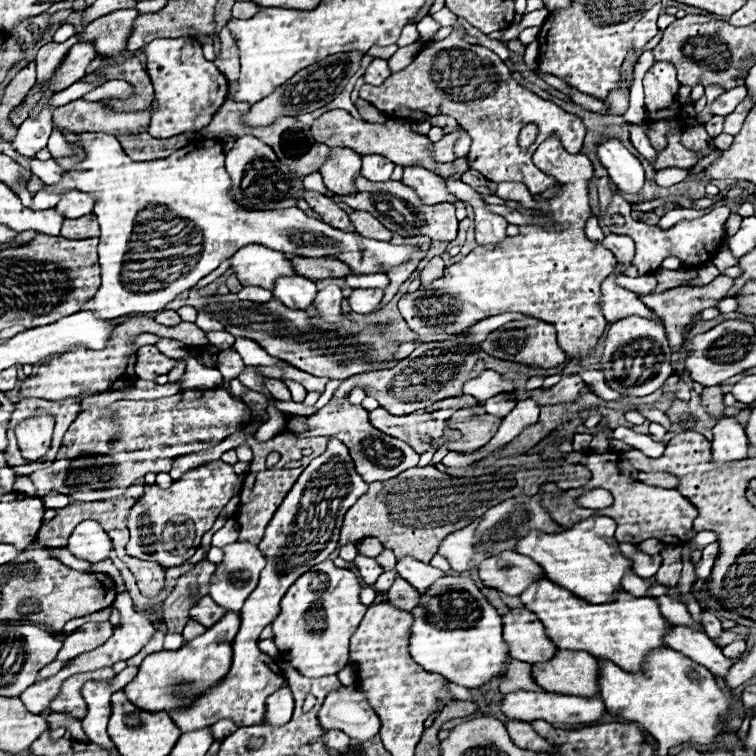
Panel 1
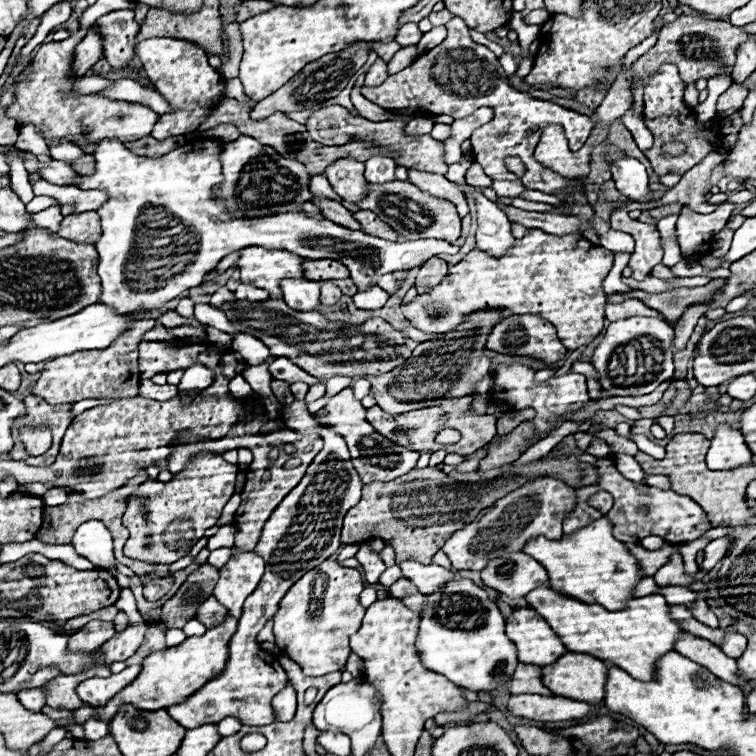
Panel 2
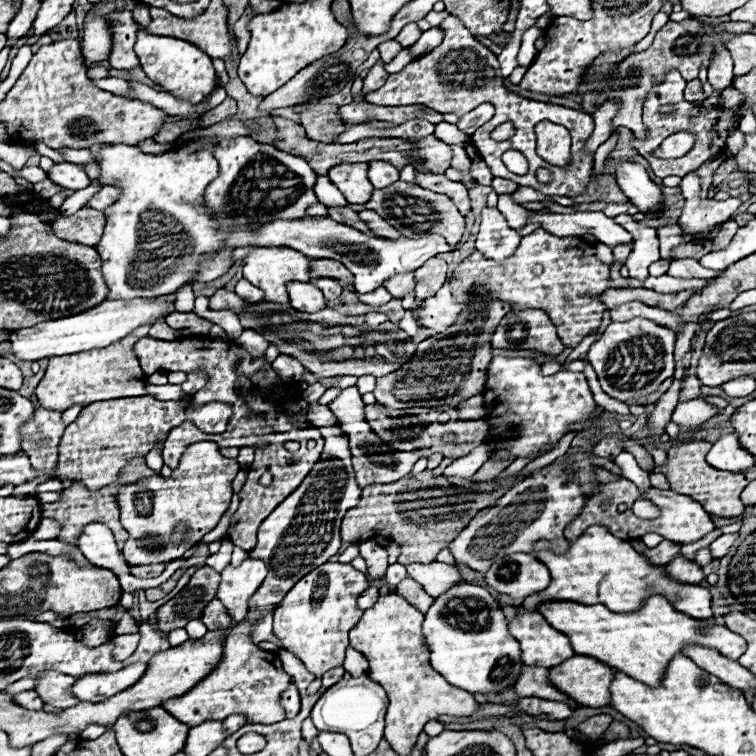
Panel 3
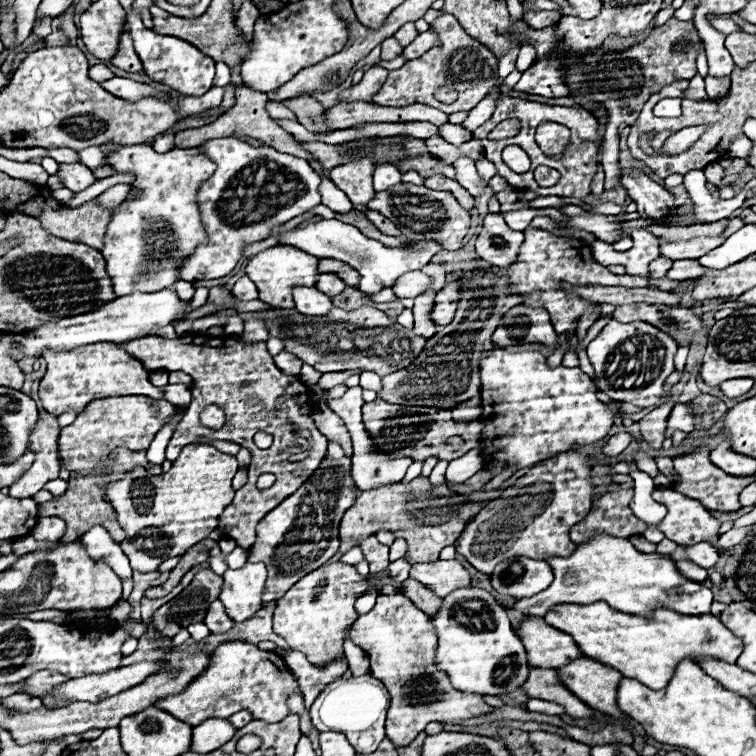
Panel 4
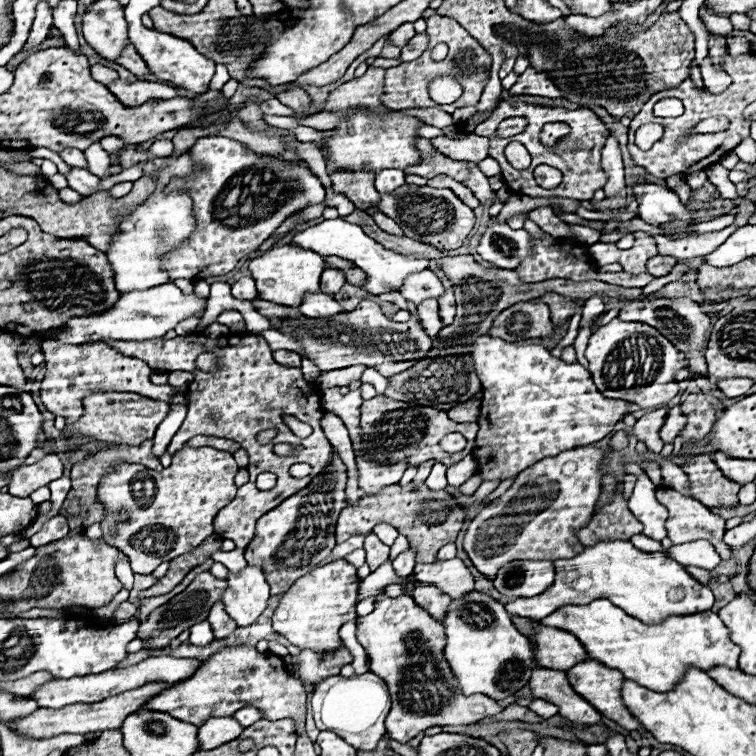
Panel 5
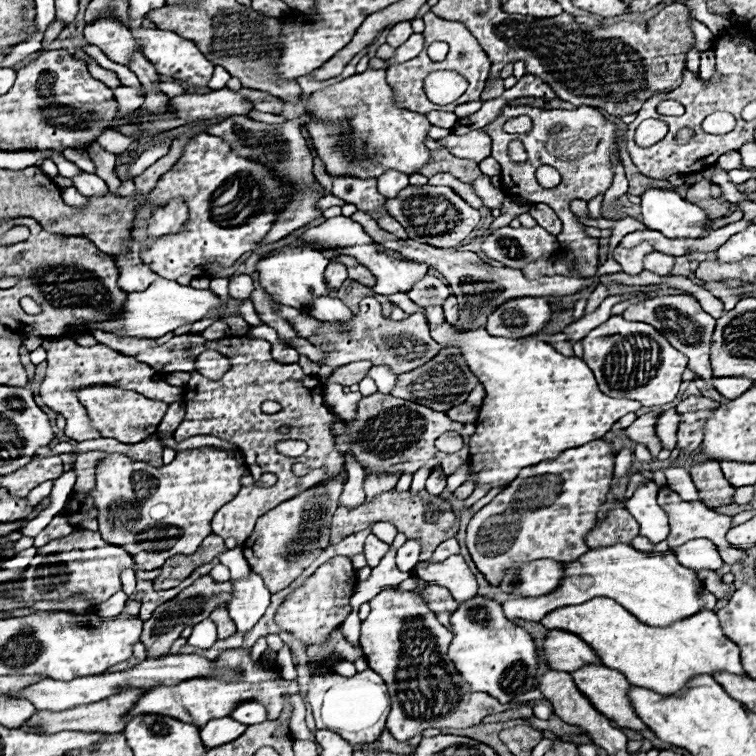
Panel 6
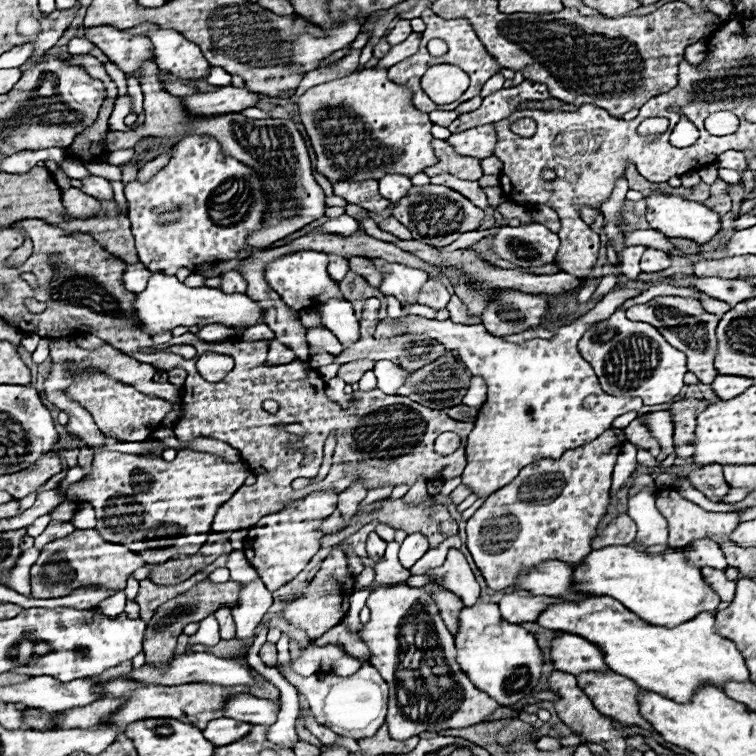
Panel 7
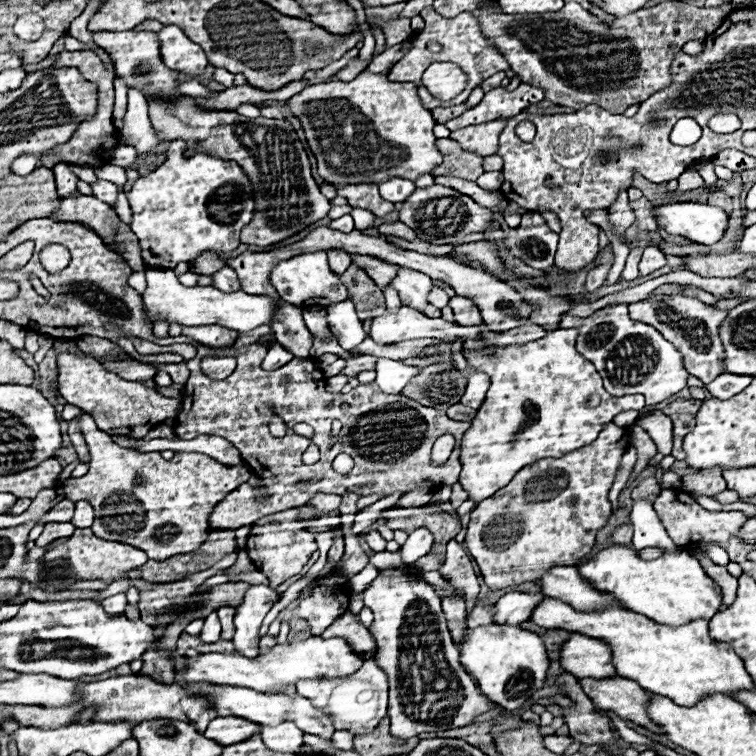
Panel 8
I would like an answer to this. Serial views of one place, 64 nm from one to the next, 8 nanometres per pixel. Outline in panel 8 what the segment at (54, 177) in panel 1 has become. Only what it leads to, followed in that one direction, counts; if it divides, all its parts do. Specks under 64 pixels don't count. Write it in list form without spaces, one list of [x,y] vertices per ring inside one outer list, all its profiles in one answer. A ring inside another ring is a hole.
[[[96,180],[96,182],[90,184],[90,186],[92,186],[92,194],[94,194],[96,198],[100,198],[102,202],[106,202],[106,204],[110,204],[110,206],[116,204],[116,196],[118,196],[116,184],[106,182],[106,180]]]

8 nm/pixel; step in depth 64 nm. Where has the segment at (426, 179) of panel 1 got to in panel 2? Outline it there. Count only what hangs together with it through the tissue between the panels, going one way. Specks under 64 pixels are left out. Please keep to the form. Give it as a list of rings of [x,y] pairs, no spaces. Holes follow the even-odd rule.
[[[412,168],[412,170],[408,170],[408,182],[418,186],[422,192],[428,192],[434,197],[452,202],[458,209],[460,218],[464,218],[468,214],[468,202],[465,196],[462,196],[461,190],[455,183],[448,182],[444,176]]]

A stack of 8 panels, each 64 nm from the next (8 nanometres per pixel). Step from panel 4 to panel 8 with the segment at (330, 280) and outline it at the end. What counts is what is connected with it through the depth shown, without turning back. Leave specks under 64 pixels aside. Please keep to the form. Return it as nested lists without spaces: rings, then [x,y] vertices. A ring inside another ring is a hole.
[[[328,250],[328,260],[330,260],[330,270],[334,272],[334,274],[342,274],[348,266],[350,266],[350,262],[348,262],[348,258],[352,258],[352,256],[348,256],[348,254],[344,254],[344,252],[340,252],[340,250]]]

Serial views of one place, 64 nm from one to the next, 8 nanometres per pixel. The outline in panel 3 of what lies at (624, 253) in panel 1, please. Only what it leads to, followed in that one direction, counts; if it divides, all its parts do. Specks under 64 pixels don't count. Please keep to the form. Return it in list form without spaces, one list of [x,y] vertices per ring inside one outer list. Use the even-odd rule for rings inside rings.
[[[574,212],[574,214],[536,214],[528,216],[528,222],[538,222],[540,228],[554,236],[584,236],[594,234],[598,242],[608,248],[632,244],[632,236],[616,226],[614,218],[604,216],[604,212]]]

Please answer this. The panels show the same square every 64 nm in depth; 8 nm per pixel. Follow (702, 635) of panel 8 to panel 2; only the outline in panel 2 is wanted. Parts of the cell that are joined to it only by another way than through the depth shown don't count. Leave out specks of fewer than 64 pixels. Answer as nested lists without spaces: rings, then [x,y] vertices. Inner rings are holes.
[[[548,584],[538,586],[524,598],[528,608],[536,610],[548,622],[568,652],[584,652],[598,660],[612,662],[638,680],[652,680],[656,660],[666,652],[672,652],[674,640],[684,632],[670,620],[668,604],[660,594],[632,598],[616,612],[610,612],[600,604],[584,604],[566,594],[558,594],[556,590],[550,590]],[[726,632],[726,640],[720,644],[720,648],[730,658],[740,658],[740,654],[744,654],[744,650],[746,650],[746,638],[736,632]]]

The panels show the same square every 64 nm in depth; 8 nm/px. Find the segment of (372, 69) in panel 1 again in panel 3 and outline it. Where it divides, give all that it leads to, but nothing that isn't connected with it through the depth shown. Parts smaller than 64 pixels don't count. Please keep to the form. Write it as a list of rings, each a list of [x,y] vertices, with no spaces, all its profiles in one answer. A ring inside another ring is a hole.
[[[378,60],[370,70],[368,70],[368,76],[364,78],[364,88],[362,88],[362,96],[372,92],[372,90],[378,90],[388,78],[388,72],[384,70],[384,62]]]

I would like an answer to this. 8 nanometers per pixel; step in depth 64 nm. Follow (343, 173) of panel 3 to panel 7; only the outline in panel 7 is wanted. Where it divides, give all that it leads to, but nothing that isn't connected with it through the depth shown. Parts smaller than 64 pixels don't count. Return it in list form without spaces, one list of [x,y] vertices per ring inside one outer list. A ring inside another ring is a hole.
[[[364,180],[364,182],[334,182],[334,196],[344,198],[348,204],[356,204],[368,212],[382,212],[390,206],[386,198],[378,194],[378,180]]]

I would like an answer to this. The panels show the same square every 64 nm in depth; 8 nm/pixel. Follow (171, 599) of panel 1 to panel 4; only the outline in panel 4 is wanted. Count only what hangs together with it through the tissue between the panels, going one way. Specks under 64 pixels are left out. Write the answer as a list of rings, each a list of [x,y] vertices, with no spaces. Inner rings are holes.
[[[200,570],[174,600],[154,612],[152,626],[166,638],[172,638],[180,628],[204,620],[208,606],[220,594],[220,586],[222,576],[214,574],[212,570]]]

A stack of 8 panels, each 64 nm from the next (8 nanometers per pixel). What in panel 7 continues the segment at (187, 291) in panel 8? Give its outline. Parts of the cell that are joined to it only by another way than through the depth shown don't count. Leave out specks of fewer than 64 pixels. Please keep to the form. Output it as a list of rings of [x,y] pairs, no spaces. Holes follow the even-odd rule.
[[[152,274],[144,292],[138,292],[134,298],[136,320],[142,332],[156,336],[160,332],[170,332],[176,326],[194,326],[194,324],[224,324],[230,328],[242,326],[250,328],[262,322],[262,310],[246,294],[224,294],[216,288],[190,288],[176,280],[176,276]]]

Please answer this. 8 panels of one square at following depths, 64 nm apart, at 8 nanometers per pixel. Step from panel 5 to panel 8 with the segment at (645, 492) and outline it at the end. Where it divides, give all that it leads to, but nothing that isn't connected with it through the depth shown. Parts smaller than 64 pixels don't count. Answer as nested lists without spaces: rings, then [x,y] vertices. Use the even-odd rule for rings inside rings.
[[[634,500],[630,520],[634,524],[634,540],[632,540],[634,550],[642,550],[650,546],[662,548],[664,552],[678,550],[678,546],[674,546],[674,542],[666,534],[666,528],[660,522],[650,500]]]

